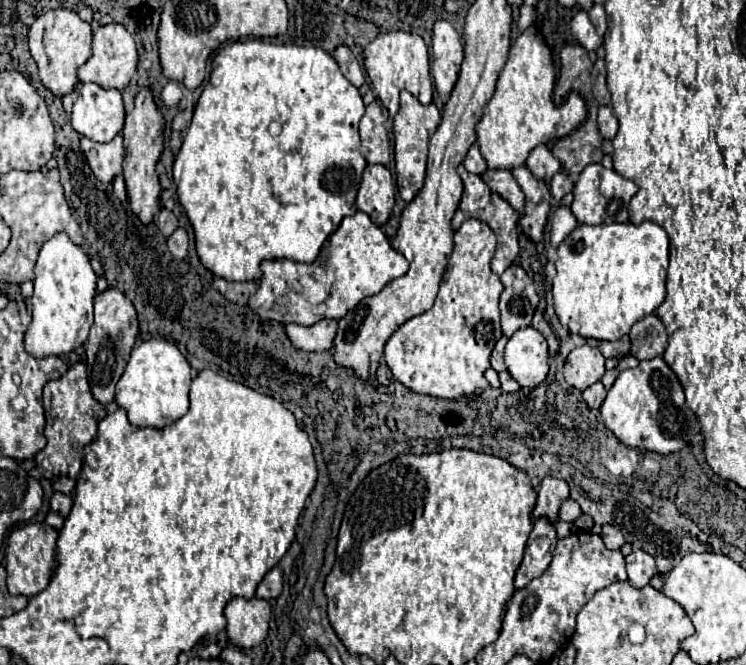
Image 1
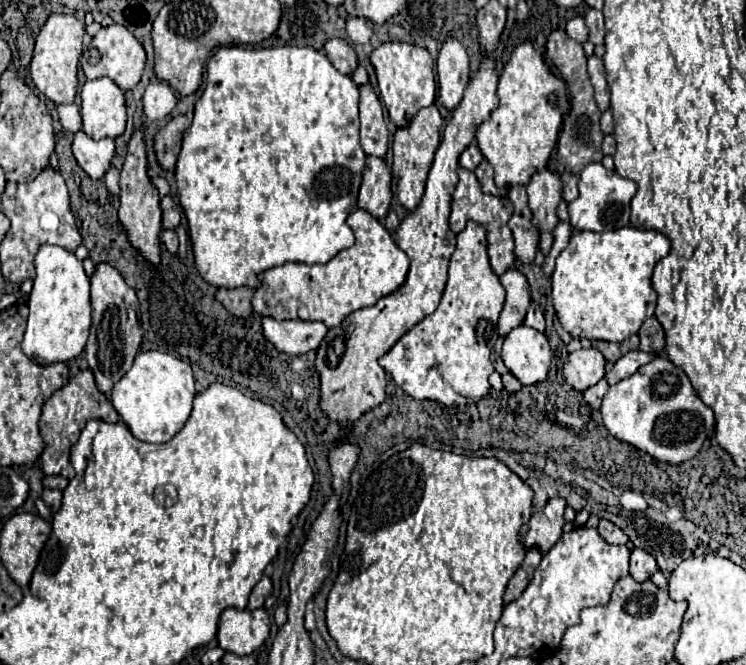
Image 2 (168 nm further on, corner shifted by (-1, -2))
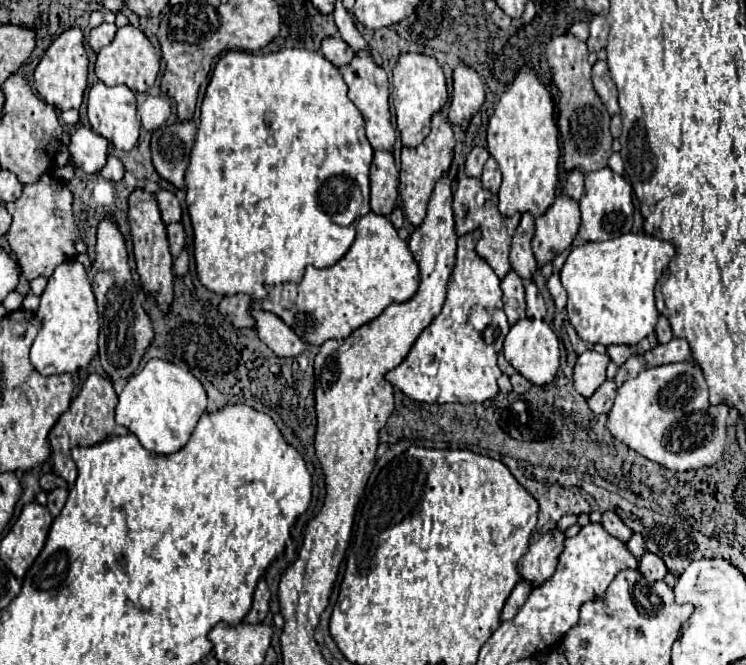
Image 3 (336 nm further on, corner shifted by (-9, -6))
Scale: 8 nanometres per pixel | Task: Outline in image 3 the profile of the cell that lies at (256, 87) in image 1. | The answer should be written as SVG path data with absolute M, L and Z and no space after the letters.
M279 50L269 54L254 54L249 51L229 51L215 64L205 98L201 102L201 122L197 128L195 146L191 150L189 166L185 172L185 203L193 224L193 254L197 264L199 282L221 296L227 294L251 294L255 300L265 298L267 282L301 282L305 268L333 266L355 240L355 222L369 212L369 166L373 148L365 138L363 116L359 108L347 96L347 84L339 72L321 52L313 50Z

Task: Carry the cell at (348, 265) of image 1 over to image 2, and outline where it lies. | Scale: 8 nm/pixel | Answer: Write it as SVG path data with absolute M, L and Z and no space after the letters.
M367 210L351 212L347 224L355 234L355 244L341 250L327 264L286 263L259 274L261 286L253 294L253 310L275 320L319 320L327 328L333 328L351 312L373 306L379 298L395 292L407 278L407 254L393 242L385 226Z

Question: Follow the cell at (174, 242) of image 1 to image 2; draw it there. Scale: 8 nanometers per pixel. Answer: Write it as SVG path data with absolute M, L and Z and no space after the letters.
M163 230L163 234L161 234L161 242L163 242L163 246L165 246L171 254L177 254L179 240L177 240L177 232L175 232L175 230Z

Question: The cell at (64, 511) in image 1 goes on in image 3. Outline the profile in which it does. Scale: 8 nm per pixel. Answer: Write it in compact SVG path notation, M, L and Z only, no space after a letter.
M55 488L55 490L49 492L49 496L47 496L47 508L49 508L49 512L51 512L53 518L59 516L59 512L65 506L65 502L67 502L67 490L65 488Z

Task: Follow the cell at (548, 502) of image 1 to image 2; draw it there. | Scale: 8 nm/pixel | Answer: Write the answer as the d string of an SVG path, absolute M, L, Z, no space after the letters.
M553 498L547 502L545 508L535 510L535 514L529 520L529 530L525 534L523 546L525 550L537 548L541 554L547 554L555 542L563 534L563 510L565 510L565 500L563 498Z

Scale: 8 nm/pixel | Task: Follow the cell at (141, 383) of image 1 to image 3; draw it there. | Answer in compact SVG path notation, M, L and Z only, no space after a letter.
M151 358L143 370L133 374L123 388L115 412L117 424L135 434L143 448L155 454L173 454L191 438L199 416L207 410L207 394L203 384L177 364Z

